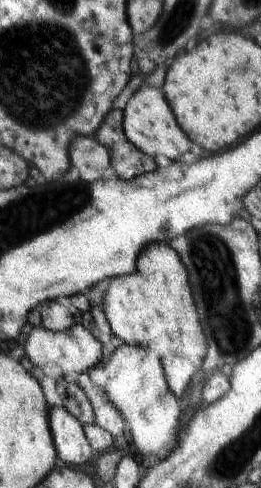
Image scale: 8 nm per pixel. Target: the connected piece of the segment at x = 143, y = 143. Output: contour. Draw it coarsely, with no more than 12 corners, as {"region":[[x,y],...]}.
{"region":[[143,86],[124,109],[129,142],[173,162],[193,142],[161,88]]}

